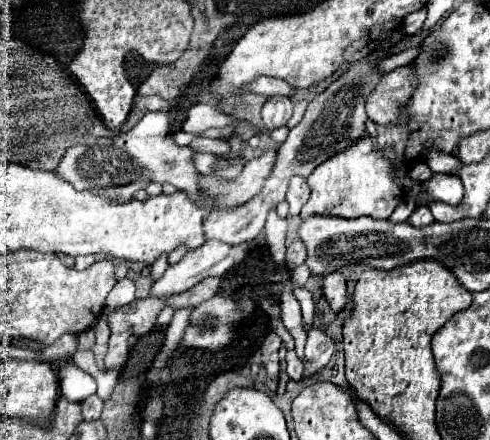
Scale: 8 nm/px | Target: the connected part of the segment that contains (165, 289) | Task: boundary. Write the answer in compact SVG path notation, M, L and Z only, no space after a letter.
M209 240L209 242L205 242L201 248L193 250L193 254L185 254L179 264L169 266L169 268L165 270L165 274L161 276L161 280L157 280L157 282L151 286L149 294L151 294L151 296L171 296L171 294L179 294L179 292L185 292L185 290L193 288L193 286L199 284L203 278L223 276L229 268L233 268L235 264L239 264L239 262L245 260L249 248L251 248L249 242L237 244L237 246L229 246L229 244L219 242L219 240Z

